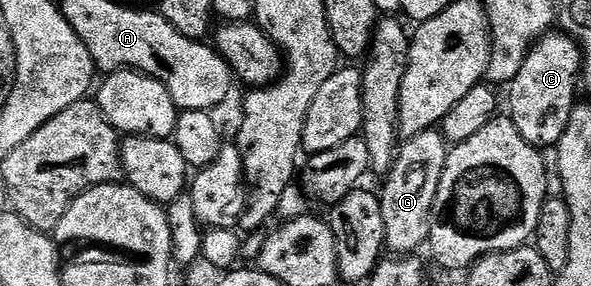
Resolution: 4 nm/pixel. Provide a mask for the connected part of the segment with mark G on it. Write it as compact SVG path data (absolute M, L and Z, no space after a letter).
M437 129L419 133L400 144L393 168L384 180L385 188L379 191L385 226L385 245L390 252L405 257L416 252L413 251L416 247L426 246L435 193L439 193L439 181L443 177L449 152L445 138Z

